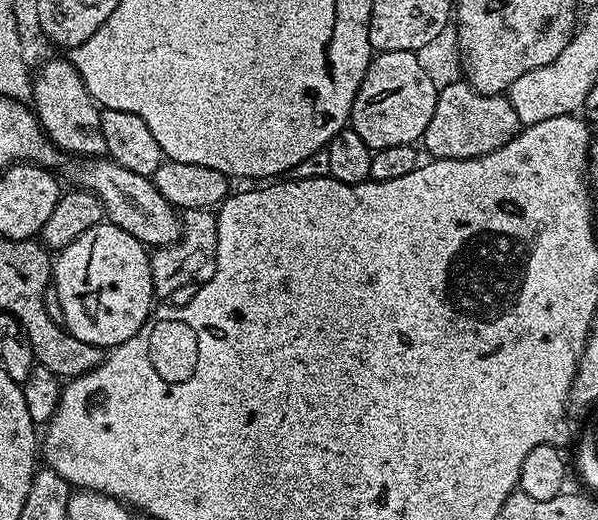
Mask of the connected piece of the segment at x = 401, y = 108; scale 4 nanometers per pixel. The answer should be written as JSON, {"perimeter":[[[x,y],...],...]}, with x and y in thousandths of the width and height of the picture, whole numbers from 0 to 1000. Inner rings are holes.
{"perimeter":[[[687,94],[672,98],[645,98],[629,102],[615,123],[612,144],[599,167],[599,183],[589,200],[585,246],[625,290],[639,283],[666,283],[667,279],[696,279],[707,265],[712,244],[719,237],[719,221],[726,221],[731,167],[719,156],[712,137]]]}

